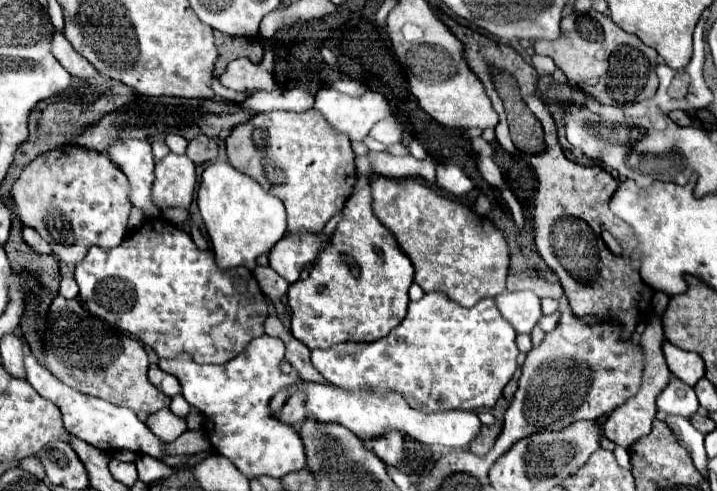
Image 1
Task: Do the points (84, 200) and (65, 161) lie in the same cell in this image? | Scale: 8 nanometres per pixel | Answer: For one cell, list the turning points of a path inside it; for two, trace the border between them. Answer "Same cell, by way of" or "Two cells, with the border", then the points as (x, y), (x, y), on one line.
Same cell, by way of (89, 183)

